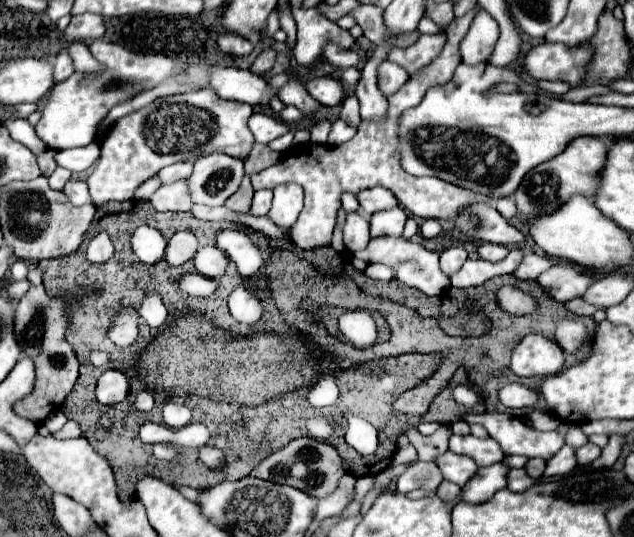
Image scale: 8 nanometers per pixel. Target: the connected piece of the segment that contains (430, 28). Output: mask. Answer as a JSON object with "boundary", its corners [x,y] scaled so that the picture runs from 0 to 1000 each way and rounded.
{"boundary":[[[667,30],[659,45],[658,54],[664,61],[670,63],[689,63],[692,60],[699,60],[702,52],[699,48],[692,48],[692,45],[685,43],[674,30]]]}

